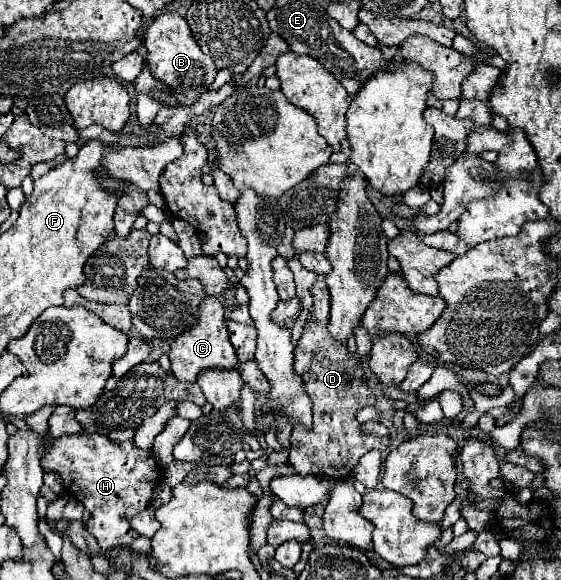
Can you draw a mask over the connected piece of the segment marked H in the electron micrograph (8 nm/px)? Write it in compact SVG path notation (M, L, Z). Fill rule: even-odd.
M64 435L48 441L40 461L44 471L54 471L64 481L64 491L92 513L86 523L102 549L114 545L130 545L138 533L130 527L130 519L144 511L152 501L152 491L160 483L158 465L150 449L136 449L128 443L114 443L106 435Z

